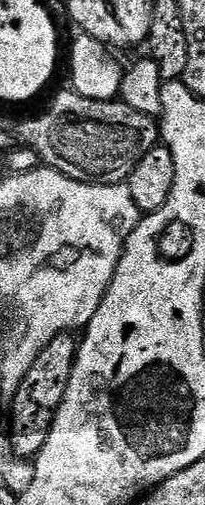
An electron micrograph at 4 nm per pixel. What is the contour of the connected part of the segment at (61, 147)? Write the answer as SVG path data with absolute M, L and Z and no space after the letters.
M73 89L60 92L46 111L23 125L22 133L25 137L23 140L34 148L48 167L81 183L125 184L132 169L136 169L140 157L144 157L144 153L160 143L160 127L151 116L136 113L136 109L119 100L92 100L79 95Z

